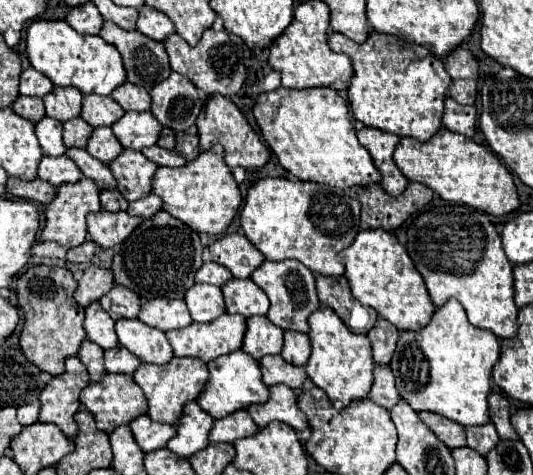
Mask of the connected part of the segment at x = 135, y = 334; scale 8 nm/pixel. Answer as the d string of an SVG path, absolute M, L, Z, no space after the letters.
M121 318L115 324L119 344L133 352L141 362L147 364L167 364L173 358L171 346L165 334L157 328L149 328L141 320L125 320Z

